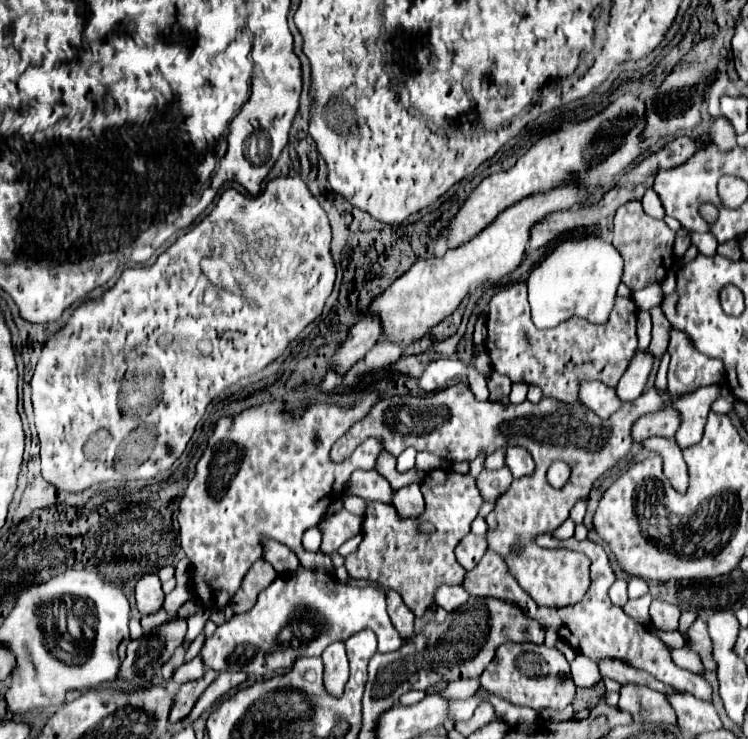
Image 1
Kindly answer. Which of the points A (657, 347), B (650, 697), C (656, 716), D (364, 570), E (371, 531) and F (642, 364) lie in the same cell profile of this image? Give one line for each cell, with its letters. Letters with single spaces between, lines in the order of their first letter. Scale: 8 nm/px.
A
B C
D E
F

